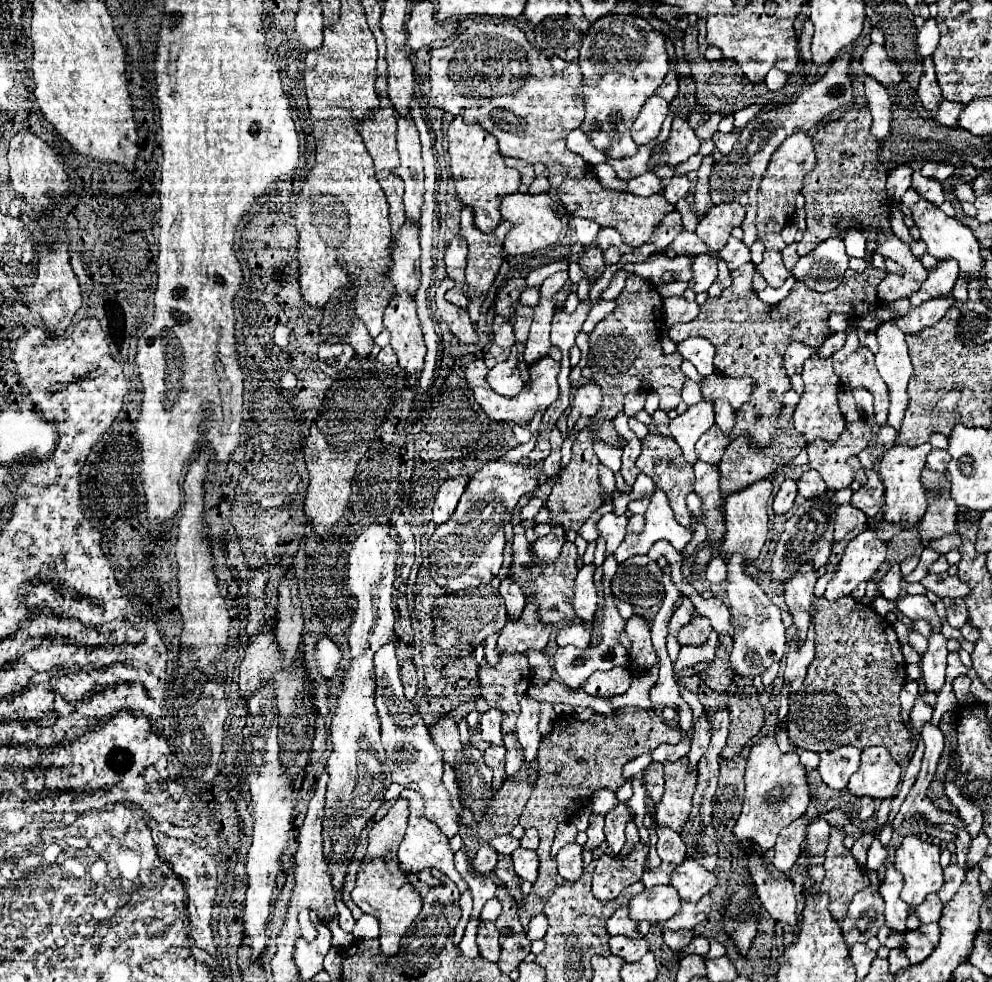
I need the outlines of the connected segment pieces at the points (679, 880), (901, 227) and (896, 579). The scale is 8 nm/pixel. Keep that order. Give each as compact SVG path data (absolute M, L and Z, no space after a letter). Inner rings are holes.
M687 859L671 873L671 885L685 901L697 901L717 885L717 877L699 865L695 859Z
M895 205L895 207L893 207L893 211L891 211L891 229L895 231L895 235L899 235L899 239L903 239L907 245L911 245L915 239L911 237L909 227L903 223L903 219L905 219L905 215L903 215L901 207L899 207L899 205Z
M893 565L889 569L889 573L879 581L879 591L885 599L899 599L901 597L901 581L903 581L903 575L901 575L901 569L899 565Z

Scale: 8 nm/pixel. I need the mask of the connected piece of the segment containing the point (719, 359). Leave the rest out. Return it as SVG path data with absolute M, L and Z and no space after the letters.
M751 261L735 269L731 275L733 275L733 283L727 291L723 291L723 295L719 295L717 299L707 299L701 305L699 317L695 321L671 327L669 335L675 337L699 335L709 339L717 349L715 369L719 373L729 377L747 375L755 381L751 399L741 409L735 411L735 421L739 425L735 425L733 431L725 437L735 439L737 435L745 435L755 449L765 449L775 441L777 417L783 407L783 395L791 389L789 377L783 369L783 353L787 345L799 341L813 349L821 347L827 335L825 315L843 313L851 319L861 319L863 315L877 311L879 309L877 285L885 279L885 271L877 267L867 267L863 273L847 269L843 281L833 291L827 293L811 291L809 287L805 287L803 281L795 281L791 293L777 305L763 303L753 291Z

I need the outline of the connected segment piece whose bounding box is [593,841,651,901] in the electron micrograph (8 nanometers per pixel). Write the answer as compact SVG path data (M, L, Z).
M637 841L631 853L623 859L603 853L593 871L593 895L599 901L611 901L621 893L623 887L639 881L649 849L651 845Z

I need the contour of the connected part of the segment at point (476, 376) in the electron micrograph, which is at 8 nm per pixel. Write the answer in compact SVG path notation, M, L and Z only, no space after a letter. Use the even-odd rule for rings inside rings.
M481 351L481 359L473 359L473 361L469 361L469 363L465 365L465 377L463 377L463 375L445 375L445 381L441 381L439 375L433 375L435 381L431 383L431 387L433 387L435 391L455 391L457 387L467 387L467 385L469 385L469 389L471 389L473 395L475 395L475 401L483 407L483 411L487 413L487 417L497 419L497 421L515 421L517 425L529 425L529 421L535 417L535 413L537 413L539 409L547 409L547 407L557 399L557 395L559 395L559 387L557 387L559 363L553 361L551 357L543 357L541 361L537 361L537 363L531 365L531 383L525 385L523 393L519 393L517 397L511 397L511 399L505 399L505 397L497 395L497 393L489 387L489 383L487 383L487 379L485 379L487 373L488 369L485 367L485 363L483 363L483 351Z

